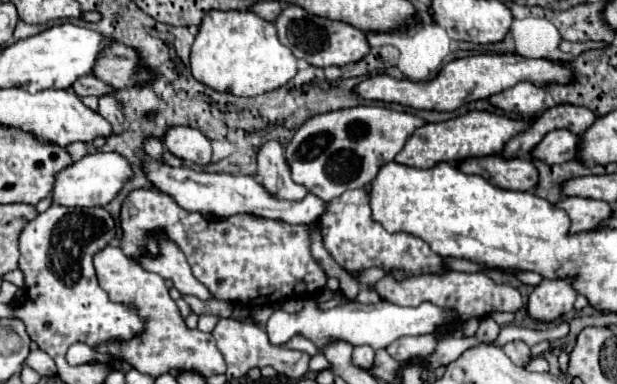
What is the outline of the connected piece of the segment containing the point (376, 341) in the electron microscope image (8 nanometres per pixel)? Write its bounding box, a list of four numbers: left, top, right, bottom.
[266,299,454,353]

